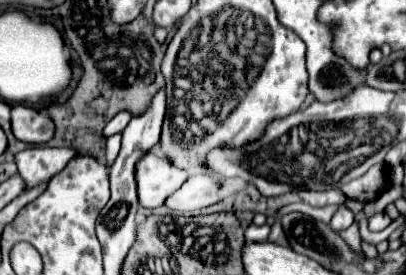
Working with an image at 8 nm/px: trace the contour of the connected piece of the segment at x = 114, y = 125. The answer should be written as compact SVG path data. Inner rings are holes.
M121 110L121 112L105 126L105 136L111 136L111 134L115 134L115 132L123 132L123 128L129 124L129 120L131 120L131 112Z

